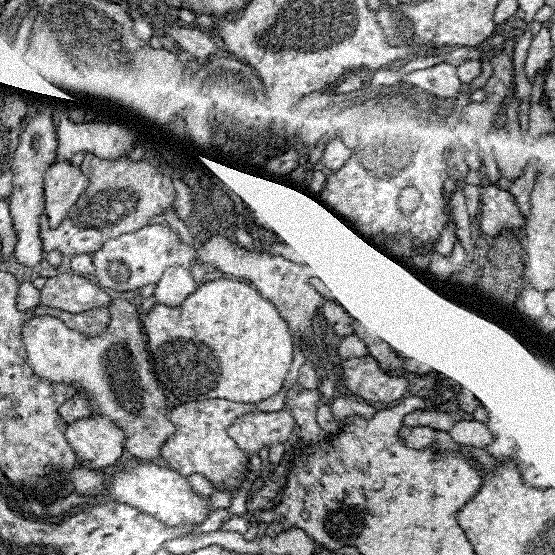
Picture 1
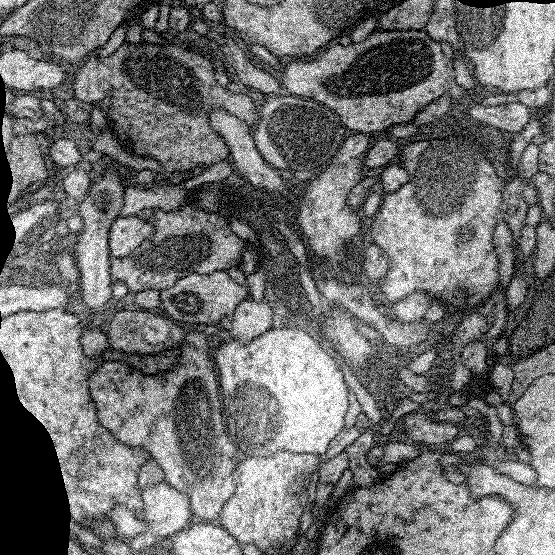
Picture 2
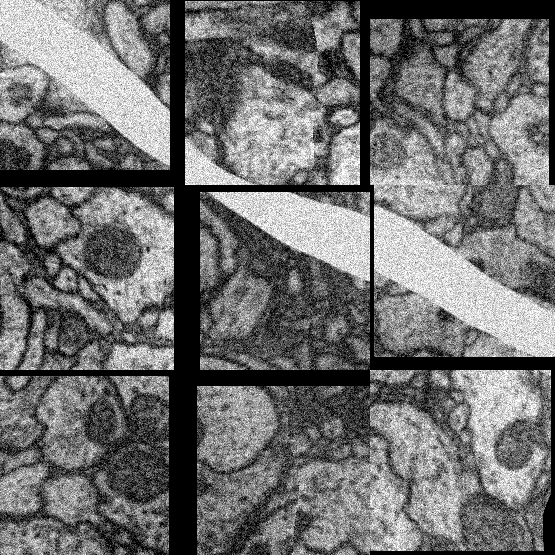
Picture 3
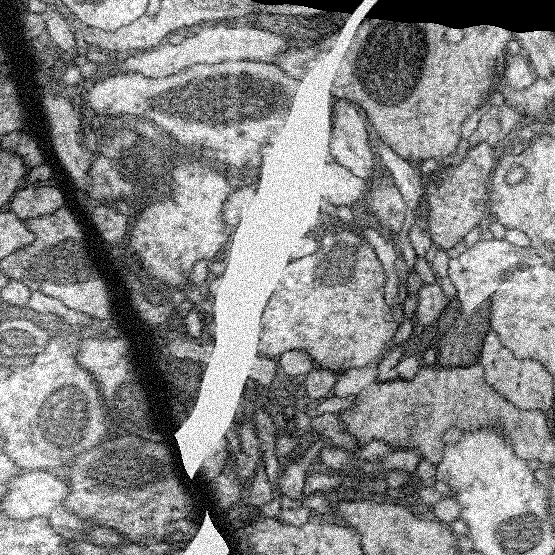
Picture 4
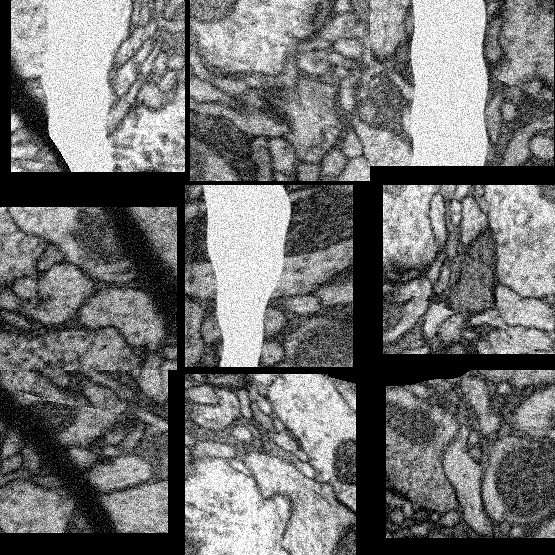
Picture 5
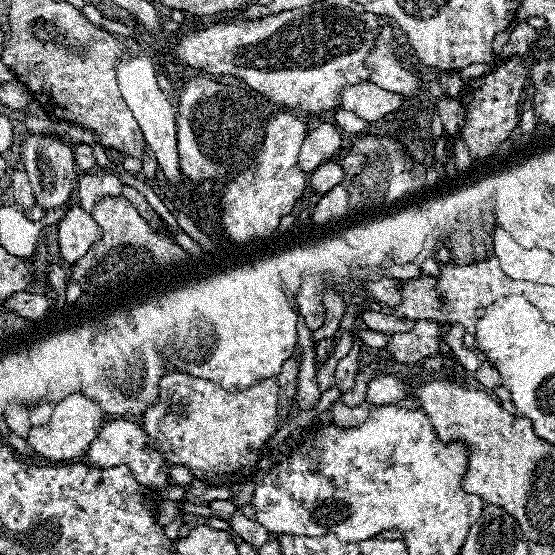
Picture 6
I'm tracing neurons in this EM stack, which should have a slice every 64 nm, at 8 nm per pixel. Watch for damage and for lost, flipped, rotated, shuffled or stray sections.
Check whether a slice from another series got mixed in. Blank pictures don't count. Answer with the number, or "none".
none

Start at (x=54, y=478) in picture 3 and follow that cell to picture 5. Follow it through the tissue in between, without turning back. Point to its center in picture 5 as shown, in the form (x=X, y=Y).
(x=112, y=306)

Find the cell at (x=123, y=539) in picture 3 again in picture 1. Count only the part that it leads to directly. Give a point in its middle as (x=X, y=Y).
(x=200, y=484)

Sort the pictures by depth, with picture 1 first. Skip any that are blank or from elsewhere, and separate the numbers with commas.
1, 2, 5, 6, 4, 3

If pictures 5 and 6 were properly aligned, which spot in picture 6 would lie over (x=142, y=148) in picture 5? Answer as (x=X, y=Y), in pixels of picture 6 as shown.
(x=330, y=475)

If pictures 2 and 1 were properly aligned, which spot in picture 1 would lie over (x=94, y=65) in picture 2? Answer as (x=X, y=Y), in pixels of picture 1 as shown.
(x=11, y=7)

